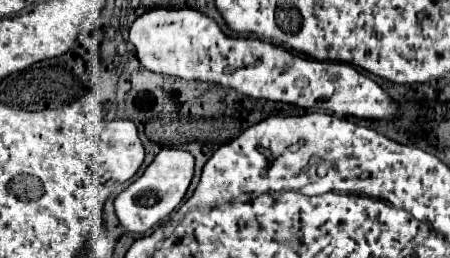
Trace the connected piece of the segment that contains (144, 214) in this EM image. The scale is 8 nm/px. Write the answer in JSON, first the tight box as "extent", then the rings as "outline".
{"extent":[115,148,195,232],"outline":[[[163,148],[155,160],[147,166],[141,178],[137,178],[127,190],[123,190],[115,198],[115,212],[119,222],[129,232],[149,232],[155,224],[159,224],[165,216],[173,212],[173,208],[183,200],[195,168],[195,158],[181,154],[181,148]]]}

